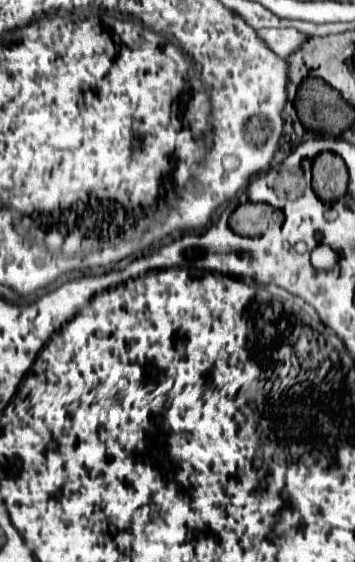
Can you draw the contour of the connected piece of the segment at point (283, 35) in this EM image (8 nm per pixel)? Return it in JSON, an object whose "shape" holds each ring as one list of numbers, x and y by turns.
{"shape":[[261,29,259,33,263,33,263,39,267,41,267,45,271,45,271,49,275,49,275,53,279,53,279,57,289,57,291,53,295,53,307,39,309,35,297,31,297,29]]}

